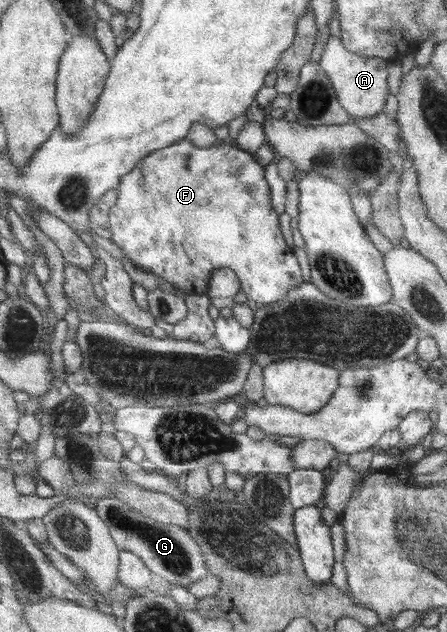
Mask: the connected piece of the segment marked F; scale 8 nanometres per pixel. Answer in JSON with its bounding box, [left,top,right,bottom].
[110,138,302,305]

